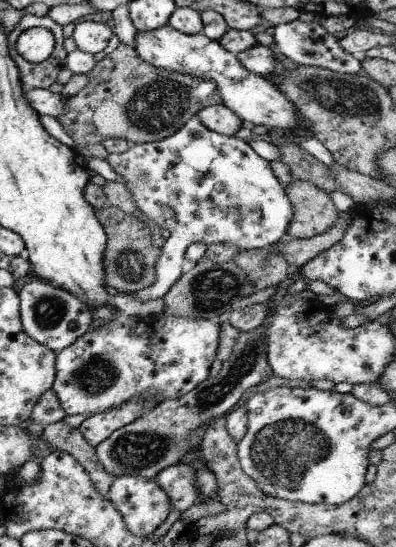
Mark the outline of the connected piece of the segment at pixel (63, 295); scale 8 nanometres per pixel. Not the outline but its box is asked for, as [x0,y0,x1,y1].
[18,281,93,354]

